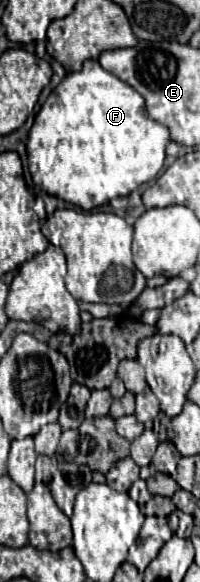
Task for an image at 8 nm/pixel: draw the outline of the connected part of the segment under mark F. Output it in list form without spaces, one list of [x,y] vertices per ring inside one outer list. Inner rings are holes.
[[[85,61],[81,71],[69,73],[47,97],[35,117],[27,139],[27,163],[33,183],[45,193],[73,203],[85,211],[101,207],[115,197],[127,197],[139,185],[157,177],[165,161],[169,129],[145,113],[143,97],[125,81],[105,71],[99,61]]]

